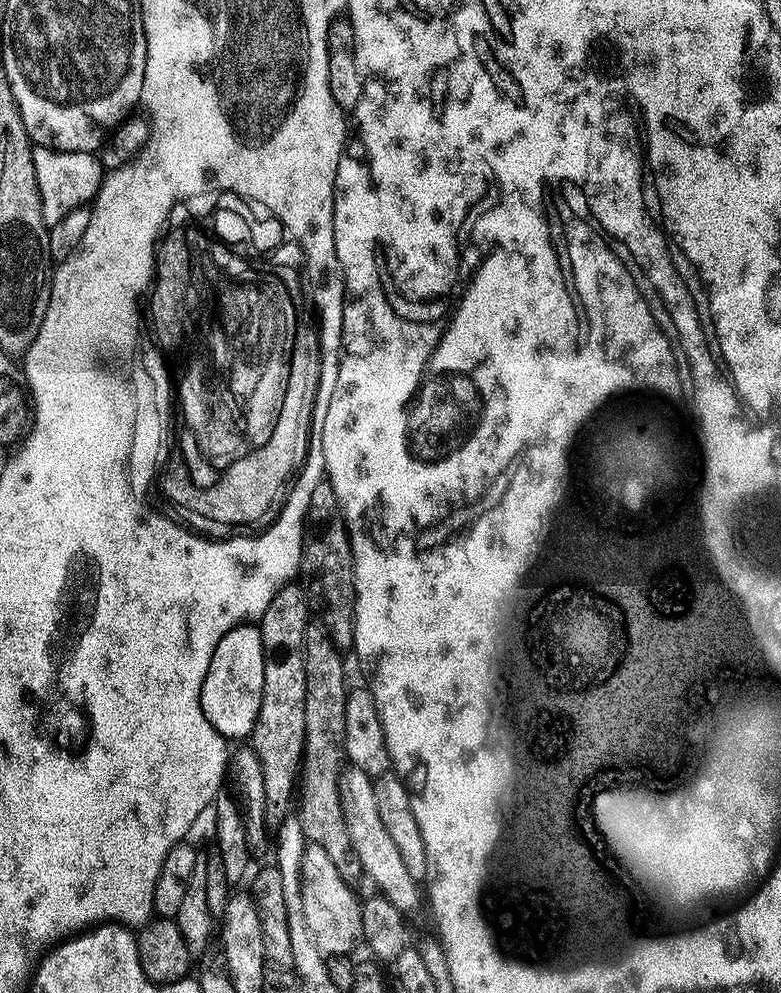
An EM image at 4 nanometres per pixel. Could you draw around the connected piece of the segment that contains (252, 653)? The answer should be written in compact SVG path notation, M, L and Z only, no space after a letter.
M247 623L231 628L222 642L218 642L214 658L210 658L210 670L206 670L206 678L202 682L202 710L210 726L229 741L251 737L254 730L258 710L262 706L265 655L259 627Z

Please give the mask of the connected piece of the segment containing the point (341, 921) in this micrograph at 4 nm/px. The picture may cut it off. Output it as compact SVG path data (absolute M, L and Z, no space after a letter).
M305 843L304 853L300 858L298 871L300 878L300 900L298 907L302 910L306 926L325 957L342 956L351 953L356 940L361 939L360 931L360 905L361 901L356 900L353 885L347 884L338 874L334 862L330 862L326 850L317 844Z

